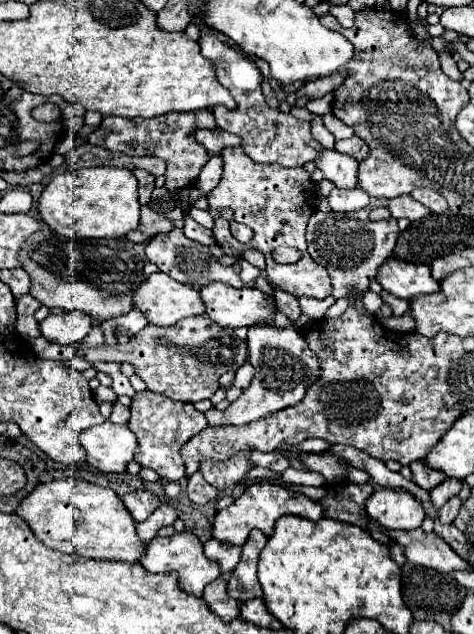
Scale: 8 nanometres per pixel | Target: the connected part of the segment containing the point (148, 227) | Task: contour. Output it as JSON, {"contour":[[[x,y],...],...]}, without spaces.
{"contour":[[[141,206],[141,220],[135,230],[127,234],[131,242],[147,242],[159,232],[169,232],[173,228],[173,222],[167,220],[165,216],[153,212],[149,206]]]}

